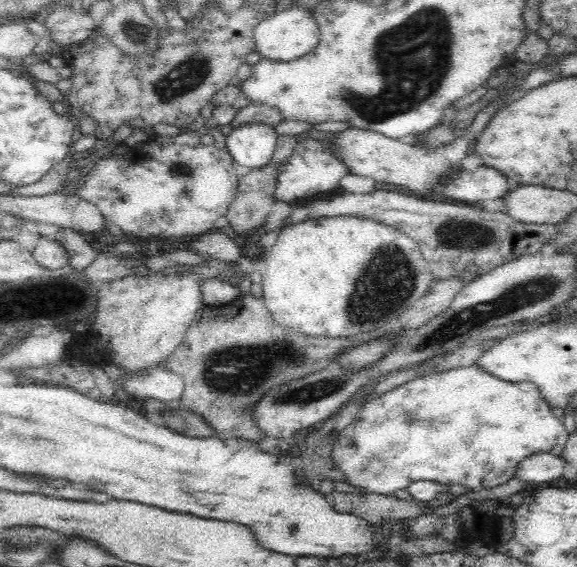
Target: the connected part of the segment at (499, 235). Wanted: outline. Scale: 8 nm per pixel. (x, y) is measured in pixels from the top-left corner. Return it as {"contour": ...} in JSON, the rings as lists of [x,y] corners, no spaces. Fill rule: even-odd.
{"contour":[[[385,188],[383,190],[378,190],[369,194],[351,194],[340,191],[337,194],[333,194],[332,196],[324,196],[323,198],[311,199],[310,201],[303,201],[303,204],[307,210],[309,210],[309,220],[321,218],[321,217],[340,217],[340,216],[348,216],[348,217],[359,217],[366,218],[369,220],[377,221],[381,224],[389,225],[393,229],[400,230],[401,233],[408,235],[413,241],[416,241],[420,251],[422,252],[422,257],[427,260],[429,264],[429,268],[431,273],[433,274],[434,280],[444,280],[449,278],[459,278],[459,280],[463,280],[463,285],[466,283],[472,282],[476,280],[479,276],[482,276],[484,273],[489,271],[493,271],[499,267],[499,265],[505,265],[507,263],[511,263],[515,261],[515,259],[519,259],[519,257],[523,257],[523,255],[533,255],[533,253],[541,253],[543,249],[543,245],[549,245],[546,243],[547,239],[554,237],[555,235],[555,225],[549,225],[549,223],[543,223],[543,225],[535,225],[535,223],[522,223],[519,221],[514,221],[506,215],[505,213],[494,213],[491,211],[486,211],[484,208],[481,208],[479,205],[453,205],[453,203],[439,203],[439,201],[427,201],[426,199],[417,197],[409,197],[410,193],[402,192],[396,189]]]}

